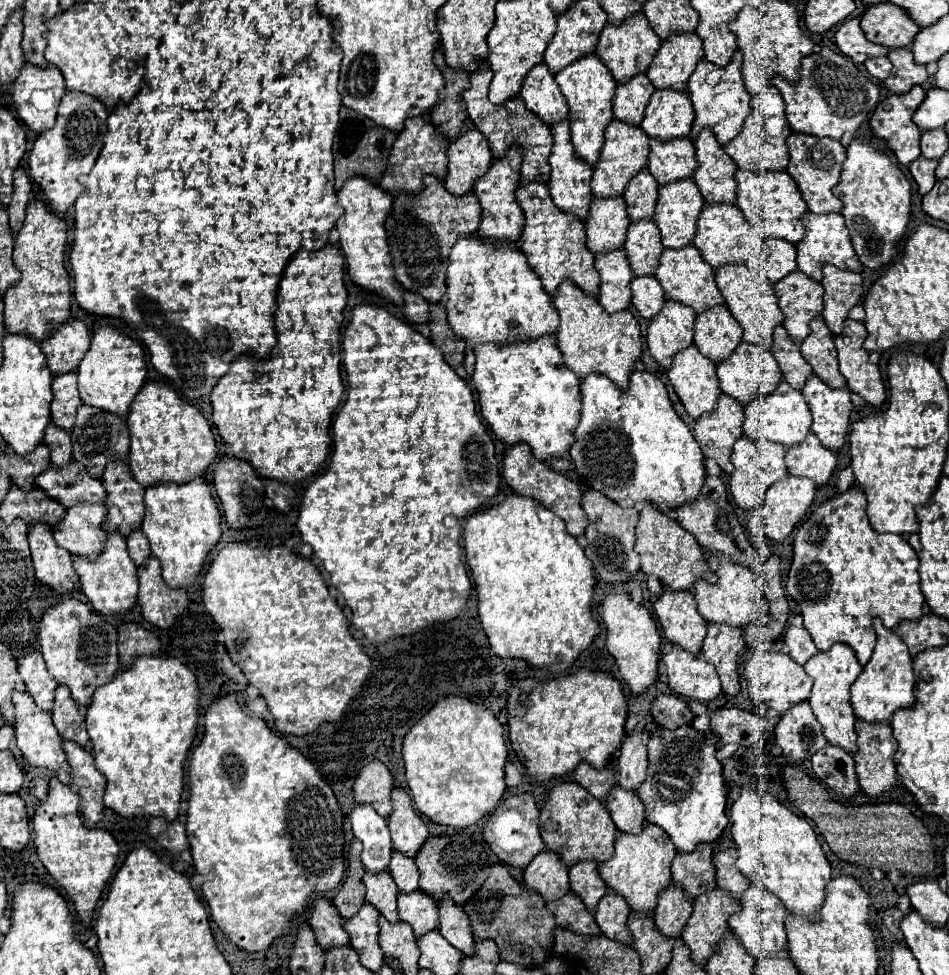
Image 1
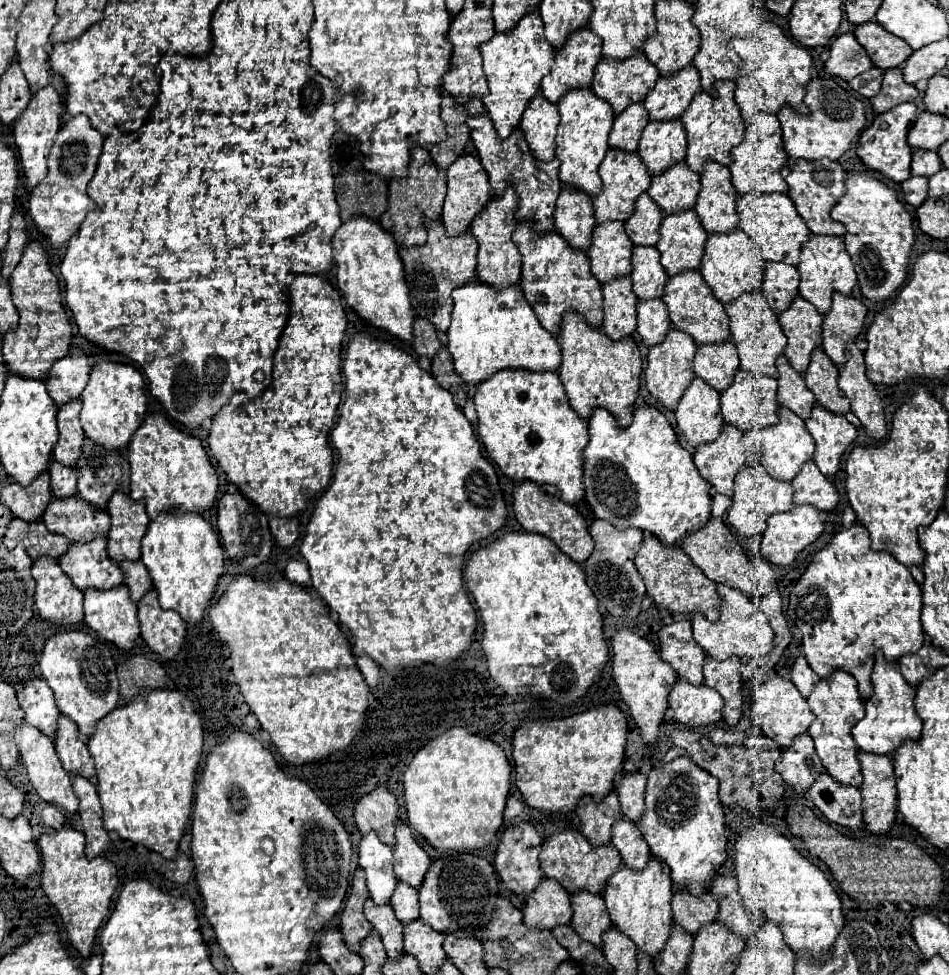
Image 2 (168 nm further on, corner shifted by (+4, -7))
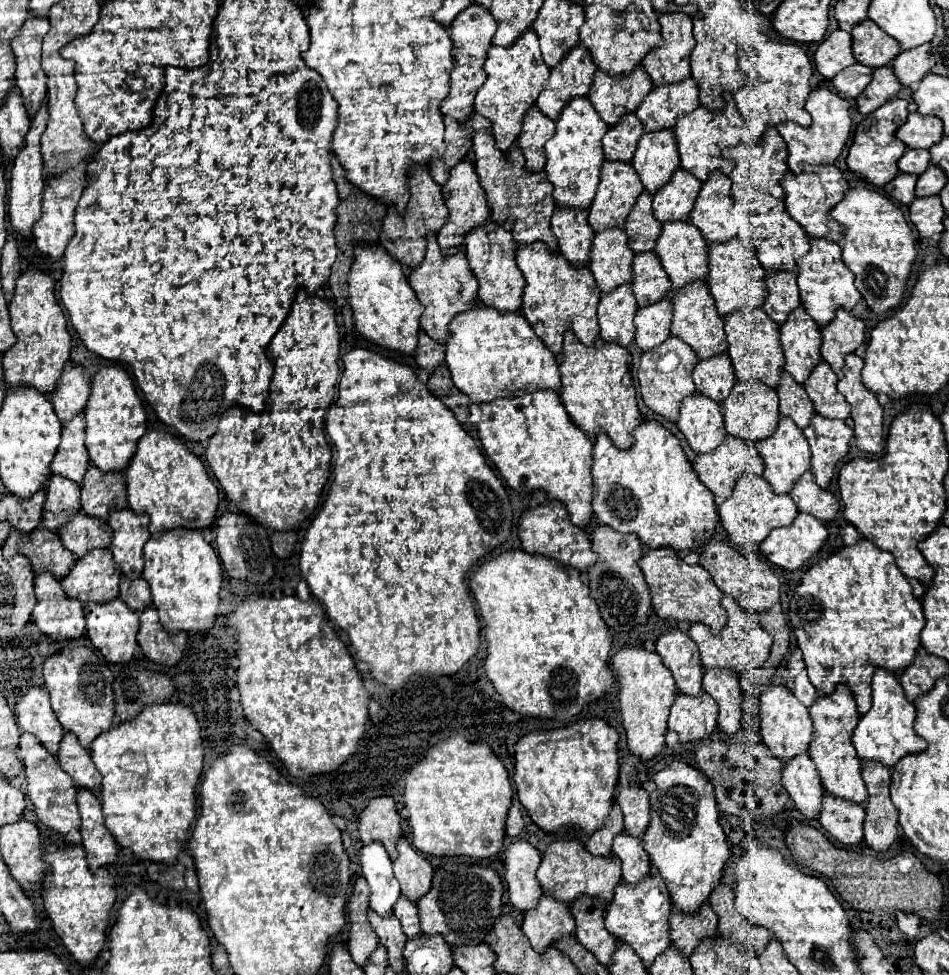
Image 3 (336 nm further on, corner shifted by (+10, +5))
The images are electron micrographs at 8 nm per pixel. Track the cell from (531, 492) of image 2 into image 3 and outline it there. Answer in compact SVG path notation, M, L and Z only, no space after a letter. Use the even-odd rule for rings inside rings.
M551 501L547 505L527 509L519 523L519 539L521 539L523 551L533 553L533 555L551 557L553 561L565 567L573 567L581 573L585 573L591 565L597 563L597 555L591 551L591 541L587 533L571 523L567 509L559 501Z

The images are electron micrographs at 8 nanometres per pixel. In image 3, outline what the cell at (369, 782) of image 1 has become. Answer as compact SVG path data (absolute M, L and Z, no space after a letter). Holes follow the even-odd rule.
M377 797L369 801L359 819L359 835L365 845L373 841L383 843L391 861L395 861L395 845L401 837L401 817L397 815L395 801L391 797Z

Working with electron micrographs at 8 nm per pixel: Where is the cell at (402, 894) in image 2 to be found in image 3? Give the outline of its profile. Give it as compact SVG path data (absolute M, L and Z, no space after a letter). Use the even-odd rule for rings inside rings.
M399 897L397 905L395 905L395 917L401 921L407 939L413 939L413 937L421 935L419 915L417 915L417 905L415 903L411 903L405 897Z

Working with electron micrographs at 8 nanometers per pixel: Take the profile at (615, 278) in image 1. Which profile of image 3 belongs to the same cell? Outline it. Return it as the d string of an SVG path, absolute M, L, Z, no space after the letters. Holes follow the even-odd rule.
M621 285L615 291L601 295L597 311L601 339L605 343L629 347L635 339L635 323L633 323L635 311L637 303L629 285Z

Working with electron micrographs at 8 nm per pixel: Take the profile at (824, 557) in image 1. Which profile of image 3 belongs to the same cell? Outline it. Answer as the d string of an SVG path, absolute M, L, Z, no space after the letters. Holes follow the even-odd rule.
M861 539L853 547L843 547L841 551L805 571L803 581L791 599L789 619L797 637L797 645L803 651L809 681L819 693L831 695L835 687L843 683L853 691L859 715L865 715L871 709L873 671L881 667L899 675L903 673L903 667L907 667L907 663L911 663L911 659L917 655L919 635L925 627L925 615L921 603L913 597L911 591L913 589L895 565L893 555L889 551L877 549L867 539Z

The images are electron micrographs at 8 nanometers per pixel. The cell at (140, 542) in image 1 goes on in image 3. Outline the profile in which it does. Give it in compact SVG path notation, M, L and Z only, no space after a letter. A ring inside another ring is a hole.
M123 577L121 581L121 595L123 603L127 603L127 607L133 607L133 611L143 611L143 607L151 607L151 591L145 579L127 579Z

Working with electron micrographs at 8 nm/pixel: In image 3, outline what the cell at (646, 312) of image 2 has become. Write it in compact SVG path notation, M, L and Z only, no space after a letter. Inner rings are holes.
M663 299L655 305L641 307L635 315L637 337L635 343L641 351L651 351L659 347L659 343L671 337L671 317L673 317L673 303L671 299Z

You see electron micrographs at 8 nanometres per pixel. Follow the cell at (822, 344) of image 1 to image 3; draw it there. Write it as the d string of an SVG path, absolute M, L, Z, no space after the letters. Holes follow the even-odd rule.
M821 361L809 375L805 383L805 391L815 405L815 411L823 417L831 419L847 419L851 407L845 403L843 395L837 393L837 375L831 365Z

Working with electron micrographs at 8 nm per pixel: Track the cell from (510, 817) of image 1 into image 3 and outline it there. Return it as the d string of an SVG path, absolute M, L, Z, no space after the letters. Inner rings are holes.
M513 839L505 847L503 857L505 857L505 879L509 889L509 901L513 903L515 909L525 913L533 909L543 895L543 889L535 877L541 863L541 855L527 841Z

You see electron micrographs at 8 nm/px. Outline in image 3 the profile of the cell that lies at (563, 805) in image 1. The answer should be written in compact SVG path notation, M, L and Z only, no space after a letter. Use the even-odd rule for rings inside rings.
M555 841L547 847L537 871L537 879L547 895L571 905L579 897L595 897L601 903L609 903L615 893L615 885L621 881L621 863L617 857L595 857L577 841Z

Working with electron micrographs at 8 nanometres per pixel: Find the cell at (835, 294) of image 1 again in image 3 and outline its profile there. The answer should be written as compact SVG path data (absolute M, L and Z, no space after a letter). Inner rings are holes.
M839 309L835 319L821 329L823 345L821 357L833 367L837 377L843 377L843 363L849 353L855 353L859 345L865 343L865 323L853 313Z

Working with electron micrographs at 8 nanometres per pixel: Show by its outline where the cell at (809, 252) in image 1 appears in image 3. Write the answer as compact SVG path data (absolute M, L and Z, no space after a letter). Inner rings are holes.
M811 239L811 251L805 257L797 259L797 269L799 269L797 285L801 293L801 305L819 327L831 323L837 309L853 311L853 307L859 303L861 293L855 287L855 275L843 263L841 247L837 243L827 239Z

